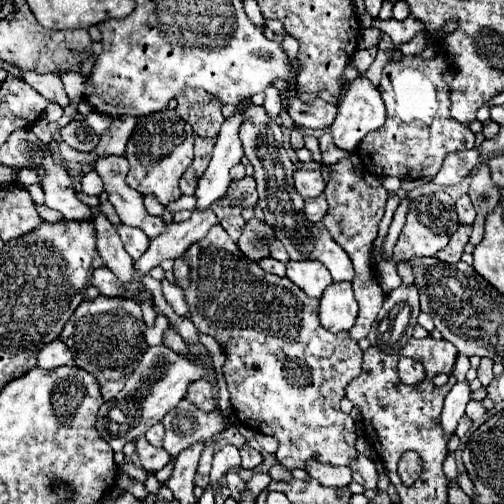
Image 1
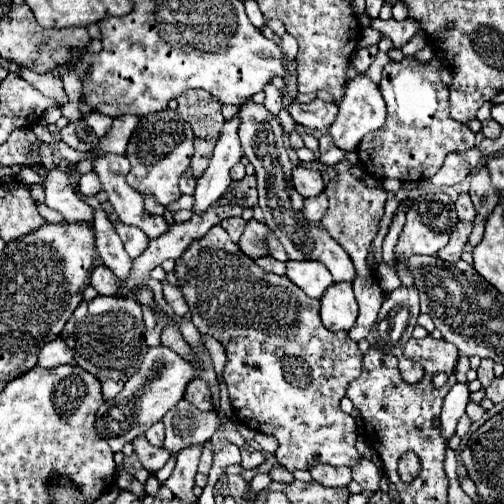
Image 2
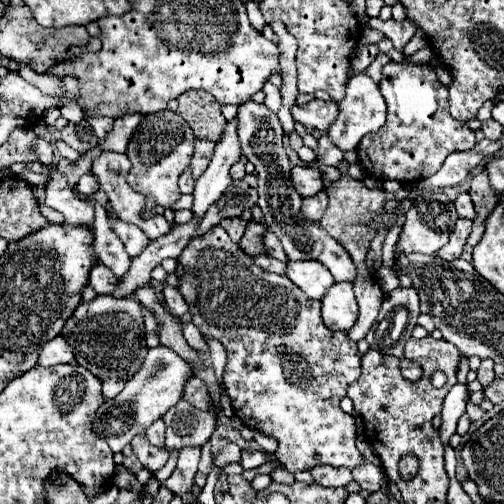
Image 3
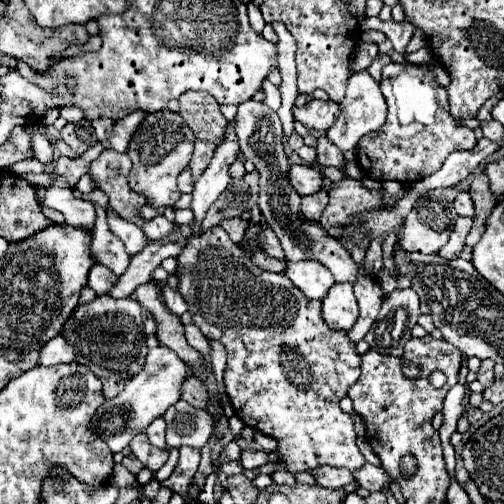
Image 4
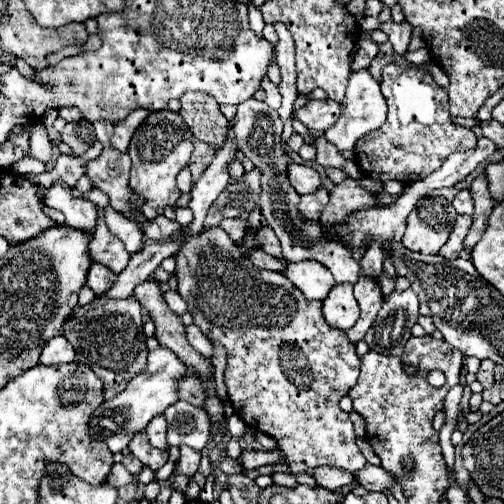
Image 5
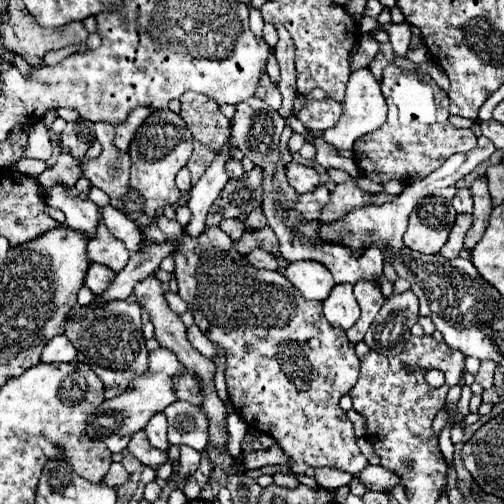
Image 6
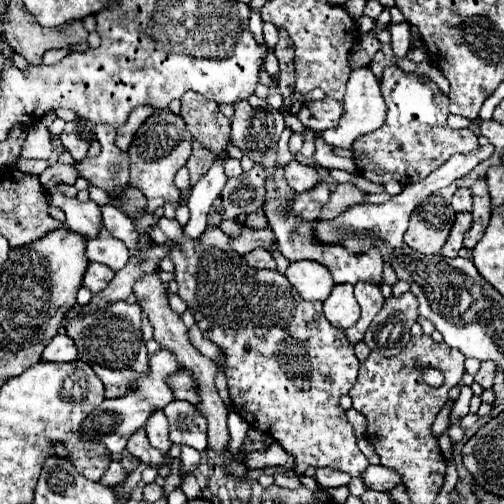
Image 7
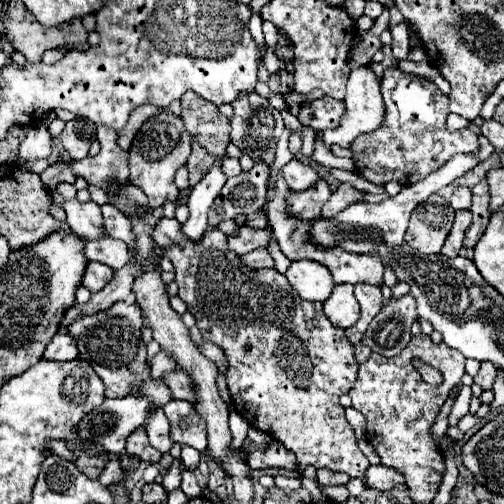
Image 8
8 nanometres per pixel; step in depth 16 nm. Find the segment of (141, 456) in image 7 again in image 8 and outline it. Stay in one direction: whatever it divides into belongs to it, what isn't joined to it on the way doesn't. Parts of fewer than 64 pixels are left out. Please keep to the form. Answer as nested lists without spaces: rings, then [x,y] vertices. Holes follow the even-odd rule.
[[[144,428],[132,432],[132,436],[128,438],[128,444],[126,444],[126,452],[148,464],[158,464],[162,460],[162,452],[158,452],[156,448],[150,446]]]

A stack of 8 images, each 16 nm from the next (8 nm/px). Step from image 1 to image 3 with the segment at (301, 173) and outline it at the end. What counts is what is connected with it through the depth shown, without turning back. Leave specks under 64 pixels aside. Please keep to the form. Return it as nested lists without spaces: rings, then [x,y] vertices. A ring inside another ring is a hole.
[[[294,166],[292,168],[292,184],[300,196],[316,196],[318,192],[324,190],[322,182],[322,172],[304,168],[304,166]]]

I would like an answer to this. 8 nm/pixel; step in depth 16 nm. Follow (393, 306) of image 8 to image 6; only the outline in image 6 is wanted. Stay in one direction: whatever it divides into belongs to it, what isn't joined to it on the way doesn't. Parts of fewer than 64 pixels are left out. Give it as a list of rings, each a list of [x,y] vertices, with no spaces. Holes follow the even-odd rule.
[[[412,290],[390,294],[368,328],[364,342],[382,356],[398,356],[404,350],[410,328],[416,324],[418,316],[418,298]]]

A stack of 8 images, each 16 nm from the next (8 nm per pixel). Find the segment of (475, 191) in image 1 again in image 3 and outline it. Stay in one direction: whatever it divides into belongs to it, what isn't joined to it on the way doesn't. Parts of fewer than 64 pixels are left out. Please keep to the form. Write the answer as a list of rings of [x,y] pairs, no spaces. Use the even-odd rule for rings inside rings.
[[[482,168],[474,178],[472,178],[472,186],[470,186],[470,196],[476,208],[476,218],[474,218],[474,228],[472,234],[468,236],[468,244],[476,246],[484,234],[484,222],[490,216],[490,212],[494,210],[494,206],[498,204],[498,194],[492,190],[490,186],[490,178],[486,168]]]

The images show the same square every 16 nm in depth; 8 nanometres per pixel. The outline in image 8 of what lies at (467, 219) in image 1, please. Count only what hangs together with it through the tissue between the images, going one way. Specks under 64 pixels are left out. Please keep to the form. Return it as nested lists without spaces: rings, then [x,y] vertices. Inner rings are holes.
[[[458,186],[456,192],[452,194],[452,202],[450,204],[452,204],[454,210],[470,210],[470,206],[472,206],[472,192],[470,192],[470,188]]]

